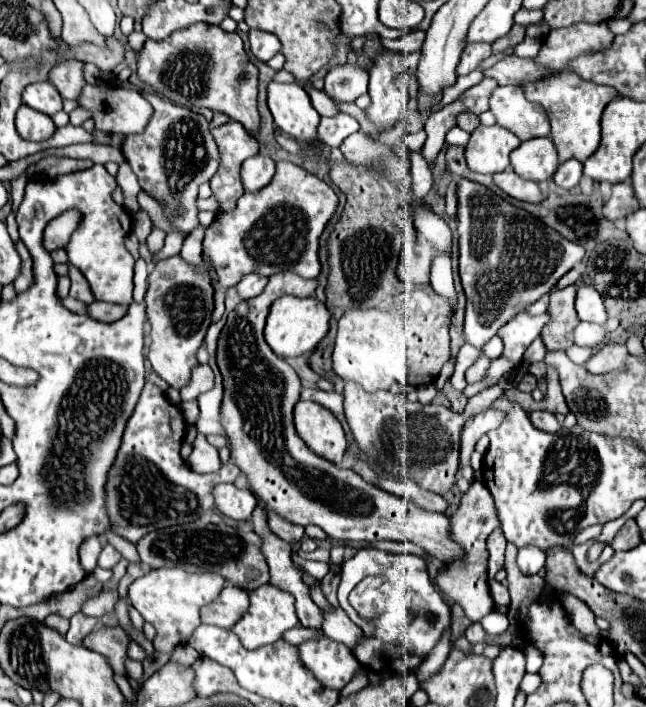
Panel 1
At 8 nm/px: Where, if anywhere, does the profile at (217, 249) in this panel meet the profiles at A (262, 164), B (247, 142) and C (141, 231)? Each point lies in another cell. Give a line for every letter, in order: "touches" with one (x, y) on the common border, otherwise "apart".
A: touches (266, 185)
B: touches (235, 204)
C: apart

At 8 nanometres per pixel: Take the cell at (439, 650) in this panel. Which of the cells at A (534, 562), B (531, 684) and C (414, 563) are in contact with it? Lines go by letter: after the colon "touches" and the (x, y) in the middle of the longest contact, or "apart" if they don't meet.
A: apart
B: apart
C: touches (436, 643)

